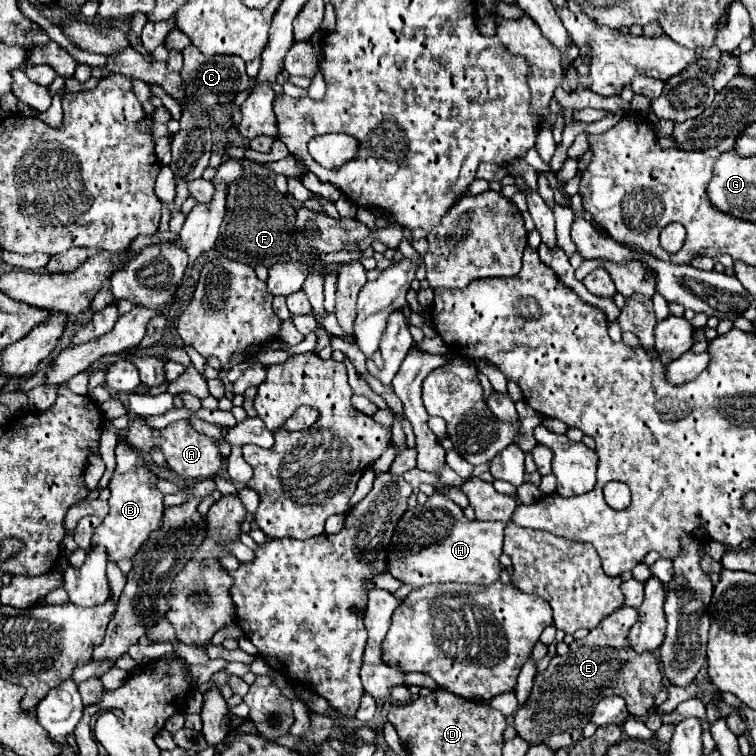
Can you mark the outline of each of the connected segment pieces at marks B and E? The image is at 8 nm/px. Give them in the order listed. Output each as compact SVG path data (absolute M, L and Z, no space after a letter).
M125 440L117 442L115 460L117 468L109 482L109 514L95 530L93 546L105 546L109 560L119 562L123 558L133 558L149 534L159 528L163 518L163 494L157 490L157 476L151 474L145 466L141 452L133 452Z
M623 606L617 612L613 612L611 616L607 616L597 628L593 628L585 638L575 640L569 646L569 652L565 656L553 656L547 670L535 676L535 684L531 690L531 696L527 698L527 702L523 706L517 708L515 716L515 730L517 734L527 740L529 744L541 744L545 742L553 752L573 746L581 740L583 736L583 728L585 724L591 720L593 708L595 704L603 698L603 696L621 696L627 702L627 710L637 716L641 712L649 712L649 696L643 696L643 690L653 688L651 684L647 684L649 680L663 680L663 672L659 666L659 660L655 658L655 654L637 654L629 642L627 642L627 632L629 628L637 622L637 610Z

